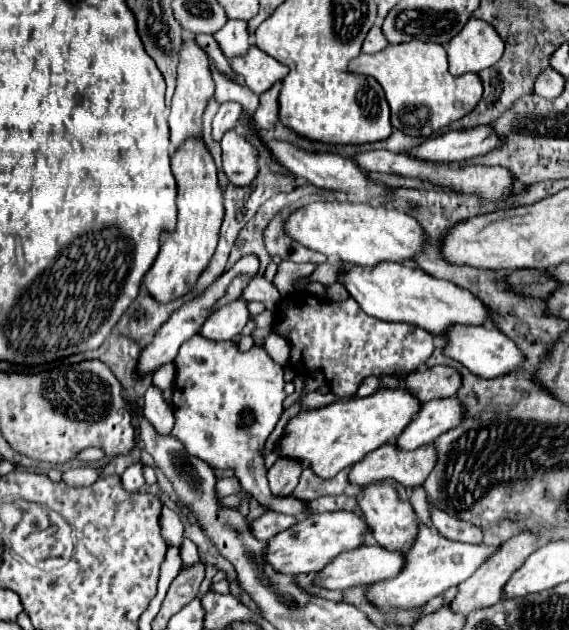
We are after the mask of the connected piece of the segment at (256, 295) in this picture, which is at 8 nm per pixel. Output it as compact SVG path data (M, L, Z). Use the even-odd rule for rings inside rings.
M256 276L242 294L244 300L258 300L262 302L270 312L276 310L276 306L280 304L280 292L276 290L276 286L272 282L268 282L264 276Z

